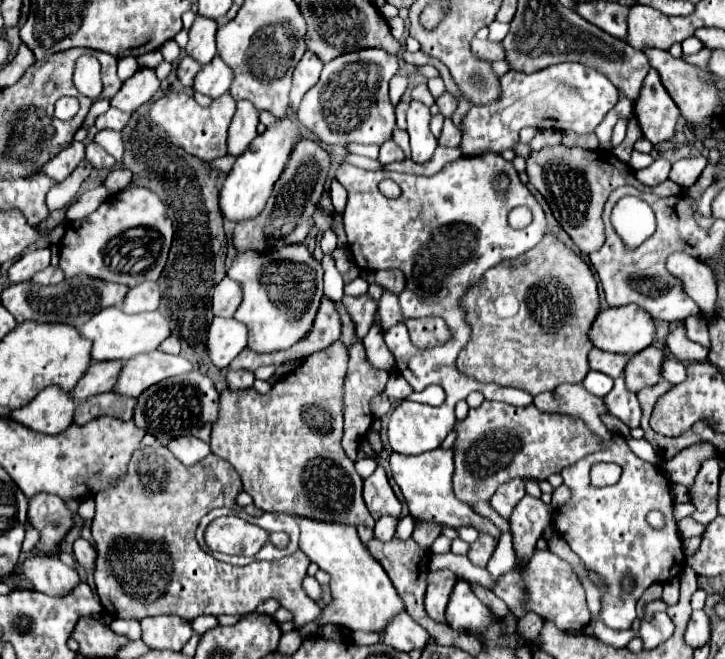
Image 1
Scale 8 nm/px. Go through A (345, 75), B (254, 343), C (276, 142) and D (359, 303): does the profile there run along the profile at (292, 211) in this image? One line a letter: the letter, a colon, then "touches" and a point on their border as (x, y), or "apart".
A: touches (318, 140)
B: touches (256, 249)
C: touches (273, 185)
D: apart

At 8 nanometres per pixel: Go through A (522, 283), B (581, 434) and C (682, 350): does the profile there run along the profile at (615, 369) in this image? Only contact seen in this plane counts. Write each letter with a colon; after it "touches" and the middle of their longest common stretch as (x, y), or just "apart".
A: touches (588, 358)
B: apart
C: apart

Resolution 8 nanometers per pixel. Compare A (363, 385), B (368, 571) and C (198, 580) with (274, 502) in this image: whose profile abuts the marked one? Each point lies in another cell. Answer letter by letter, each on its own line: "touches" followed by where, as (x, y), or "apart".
A: touches (342, 408)
B: touches (325, 520)
C: touches (231, 466)

